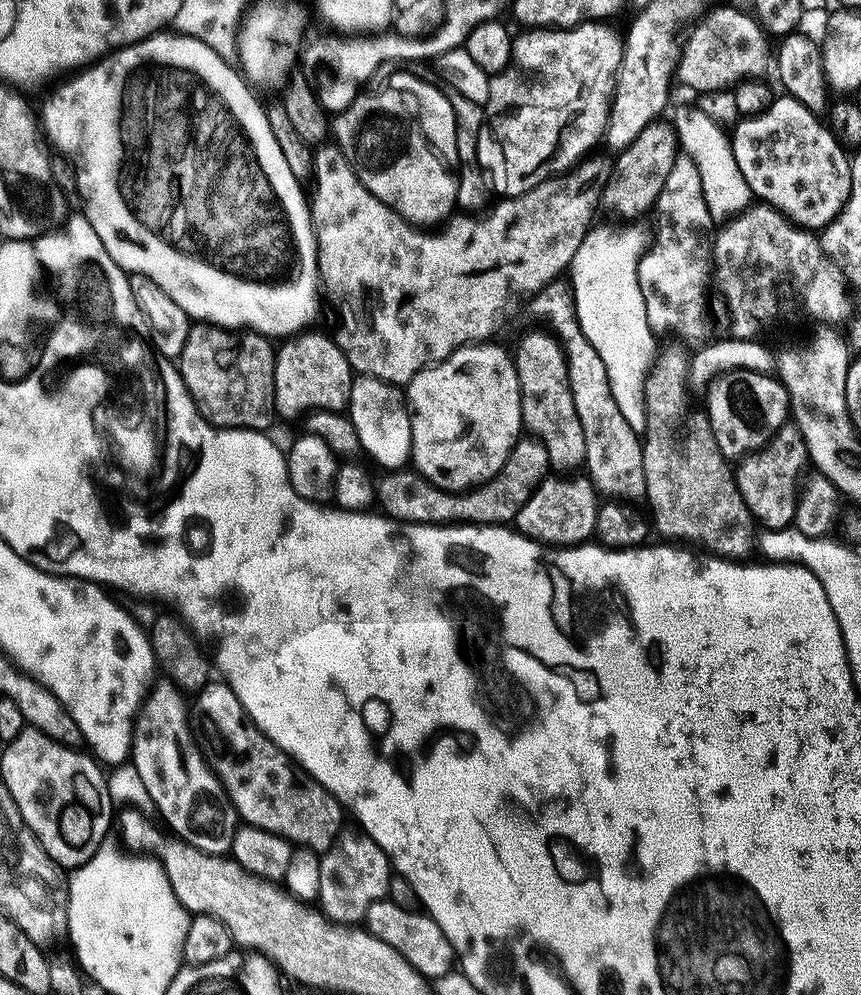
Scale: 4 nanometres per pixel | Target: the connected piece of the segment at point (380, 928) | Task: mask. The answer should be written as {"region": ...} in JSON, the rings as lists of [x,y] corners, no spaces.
{"region":[[[387,898],[374,902],[370,910],[366,910],[362,921],[363,927],[374,938],[378,938],[386,946],[414,966],[414,970],[425,978],[437,978],[453,971],[454,953],[452,943],[442,934],[438,922],[434,922],[423,911],[403,908]]]}

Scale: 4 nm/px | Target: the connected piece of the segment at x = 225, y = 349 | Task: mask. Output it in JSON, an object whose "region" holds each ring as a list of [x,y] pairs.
{"region":[[[203,322],[193,323],[189,327],[186,346],[182,346],[182,354],[178,357],[178,371],[192,401],[205,420],[218,428],[268,430],[272,419],[277,419],[278,416],[274,402],[275,365],[276,348],[269,337],[251,330],[233,330]]]}

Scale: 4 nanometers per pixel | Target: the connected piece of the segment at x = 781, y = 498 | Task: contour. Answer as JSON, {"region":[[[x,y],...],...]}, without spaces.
{"region":[[[795,422],[783,424],[767,448],[745,459],[741,464],[744,465],[735,471],[736,485],[751,513],[751,519],[756,522],[761,520],[765,529],[789,527],[796,519],[796,483],[800,480],[800,471],[810,464],[804,435]]]}

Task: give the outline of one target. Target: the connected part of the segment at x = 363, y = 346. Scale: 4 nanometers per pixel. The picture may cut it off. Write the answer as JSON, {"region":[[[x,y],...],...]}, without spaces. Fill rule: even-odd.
{"region":[[[335,146],[317,147],[312,162],[311,184],[313,184],[312,192],[310,188],[310,209],[312,211],[312,230],[316,235],[316,265],[320,271],[318,284],[322,289],[323,299],[332,307],[332,312],[336,315],[334,339],[342,350],[346,362],[352,367],[353,373],[378,378],[393,386],[407,386],[421,370],[430,368],[433,364],[441,364],[450,353],[457,352],[464,345],[484,342],[495,337],[492,335],[499,330],[500,323],[503,322],[504,315],[508,312],[508,307],[518,303],[520,296],[529,295],[528,297],[531,297],[542,291],[543,288],[547,288],[557,278],[563,277],[560,275],[563,272],[565,275],[569,271],[576,251],[584,245],[585,240],[589,239],[588,227],[592,224],[592,215],[600,208],[601,181],[599,179],[596,181],[594,169],[584,167],[577,166],[567,174],[548,180],[545,184],[540,184],[539,187],[521,196],[504,198],[504,201],[493,212],[485,211],[480,214],[485,214],[485,216],[456,214],[439,230],[425,230],[415,224],[409,224],[390,206],[386,206],[381,200],[374,198],[374,194],[370,194],[370,190],[366,190],[366,186],[362,186],[358,174],[354,174],[350,162],[346,162],[346,158],[340,153],[339,148]]]}

